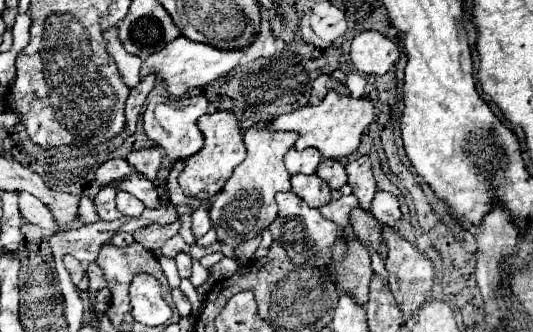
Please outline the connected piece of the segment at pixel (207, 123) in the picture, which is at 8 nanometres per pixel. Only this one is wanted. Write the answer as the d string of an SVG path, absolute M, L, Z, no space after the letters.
M216 111L214 115L204 115L198 119L198 127L204 135L204 147L200 153L186 159L186 167L178 177L180 187L184 189L184 195L200 199L202 203L208 203L216 193L224 189L224 183L230 179L234 167L246 157L246 147L240 135L238 119L232 115L232 111Z

